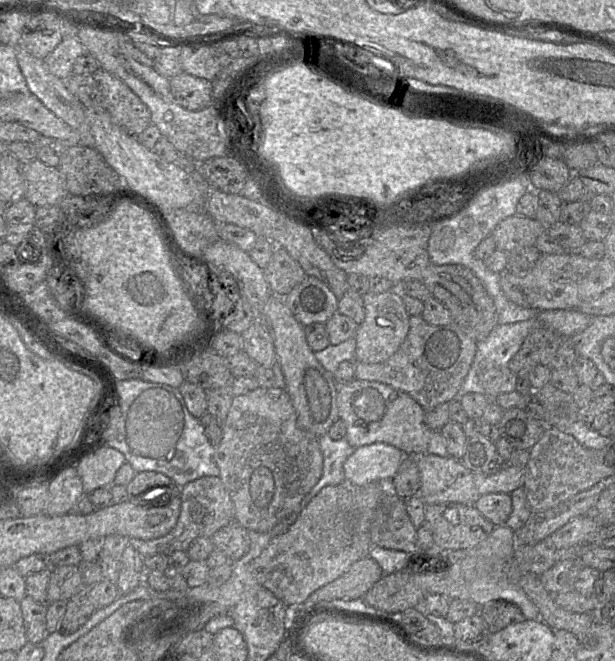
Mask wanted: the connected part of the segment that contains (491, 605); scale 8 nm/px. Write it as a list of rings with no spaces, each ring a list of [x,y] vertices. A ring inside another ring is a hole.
[[[492,600],[479,606],[478,613],[485,621],[491,634],[511,623],[522,622],[526,619],[516,604],[505,600]]]

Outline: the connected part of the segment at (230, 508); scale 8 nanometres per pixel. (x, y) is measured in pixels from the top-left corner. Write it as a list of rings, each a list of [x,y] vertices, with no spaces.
[[[203,476],[180,488],[180,514],[174,528],[164,536],[155,539],[130,538],[131,545],[141,556],[157,553],[171,554],[186,551],[198,537],[212,537],[222,527],[234,521],[234,505],[220,476]]]

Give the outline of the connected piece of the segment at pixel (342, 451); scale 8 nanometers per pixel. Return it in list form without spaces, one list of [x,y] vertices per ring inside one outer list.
[[[328,433],[318,438],[318,444],[323,457],[322,475],[319,481],[302,499],[301,508],[304,508],[325,486],[335,486],[346,483],[343,464],[355,450],[345,438],[334,441],[330,438]]]

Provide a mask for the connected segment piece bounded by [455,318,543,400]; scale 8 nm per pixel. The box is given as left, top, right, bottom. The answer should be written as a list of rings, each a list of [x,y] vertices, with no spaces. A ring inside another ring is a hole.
[[[536,318],[498,324],[485,339],[477,342],[473,362],[455,399],[460,400],[468,393],[484,394],[484,388],[480,383],[480,370],[486,364],[494,364],[499,367],[508,366],[510,359],[520,349],[526,336],[536,326],[543,326],[538,323]]]

